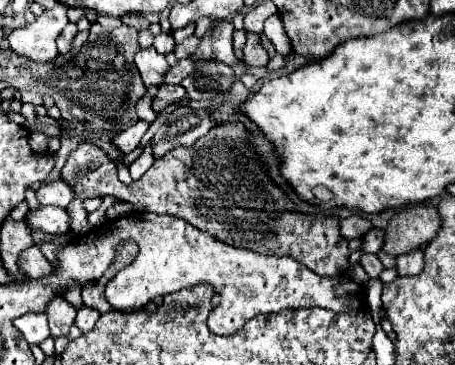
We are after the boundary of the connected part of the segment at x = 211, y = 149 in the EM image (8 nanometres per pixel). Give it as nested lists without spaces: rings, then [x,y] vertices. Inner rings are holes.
[[[241,123],[213,127],[191,149],[173,149],[157,159],[131,187],[117,179],[113,161],[103,149],[87,141],[79,143],[61,169],[61,179],[67,181],[75,193],[73,201],[67,205],[71,233],[85,233],[85,227],[81,227],[85,199],[113,195],[121,201],[131,201],[137,211],[185,219],[193,227],[207,231],[233,247],[251,249],[263,255],[289,255],[313,273],[327,277],[343,275],[349,267],[349,249],[347,241],[339,237],[339,219],[293,213],[289,197],[267,177],[255,153],[247,147],[247,137],[249,133]]]

